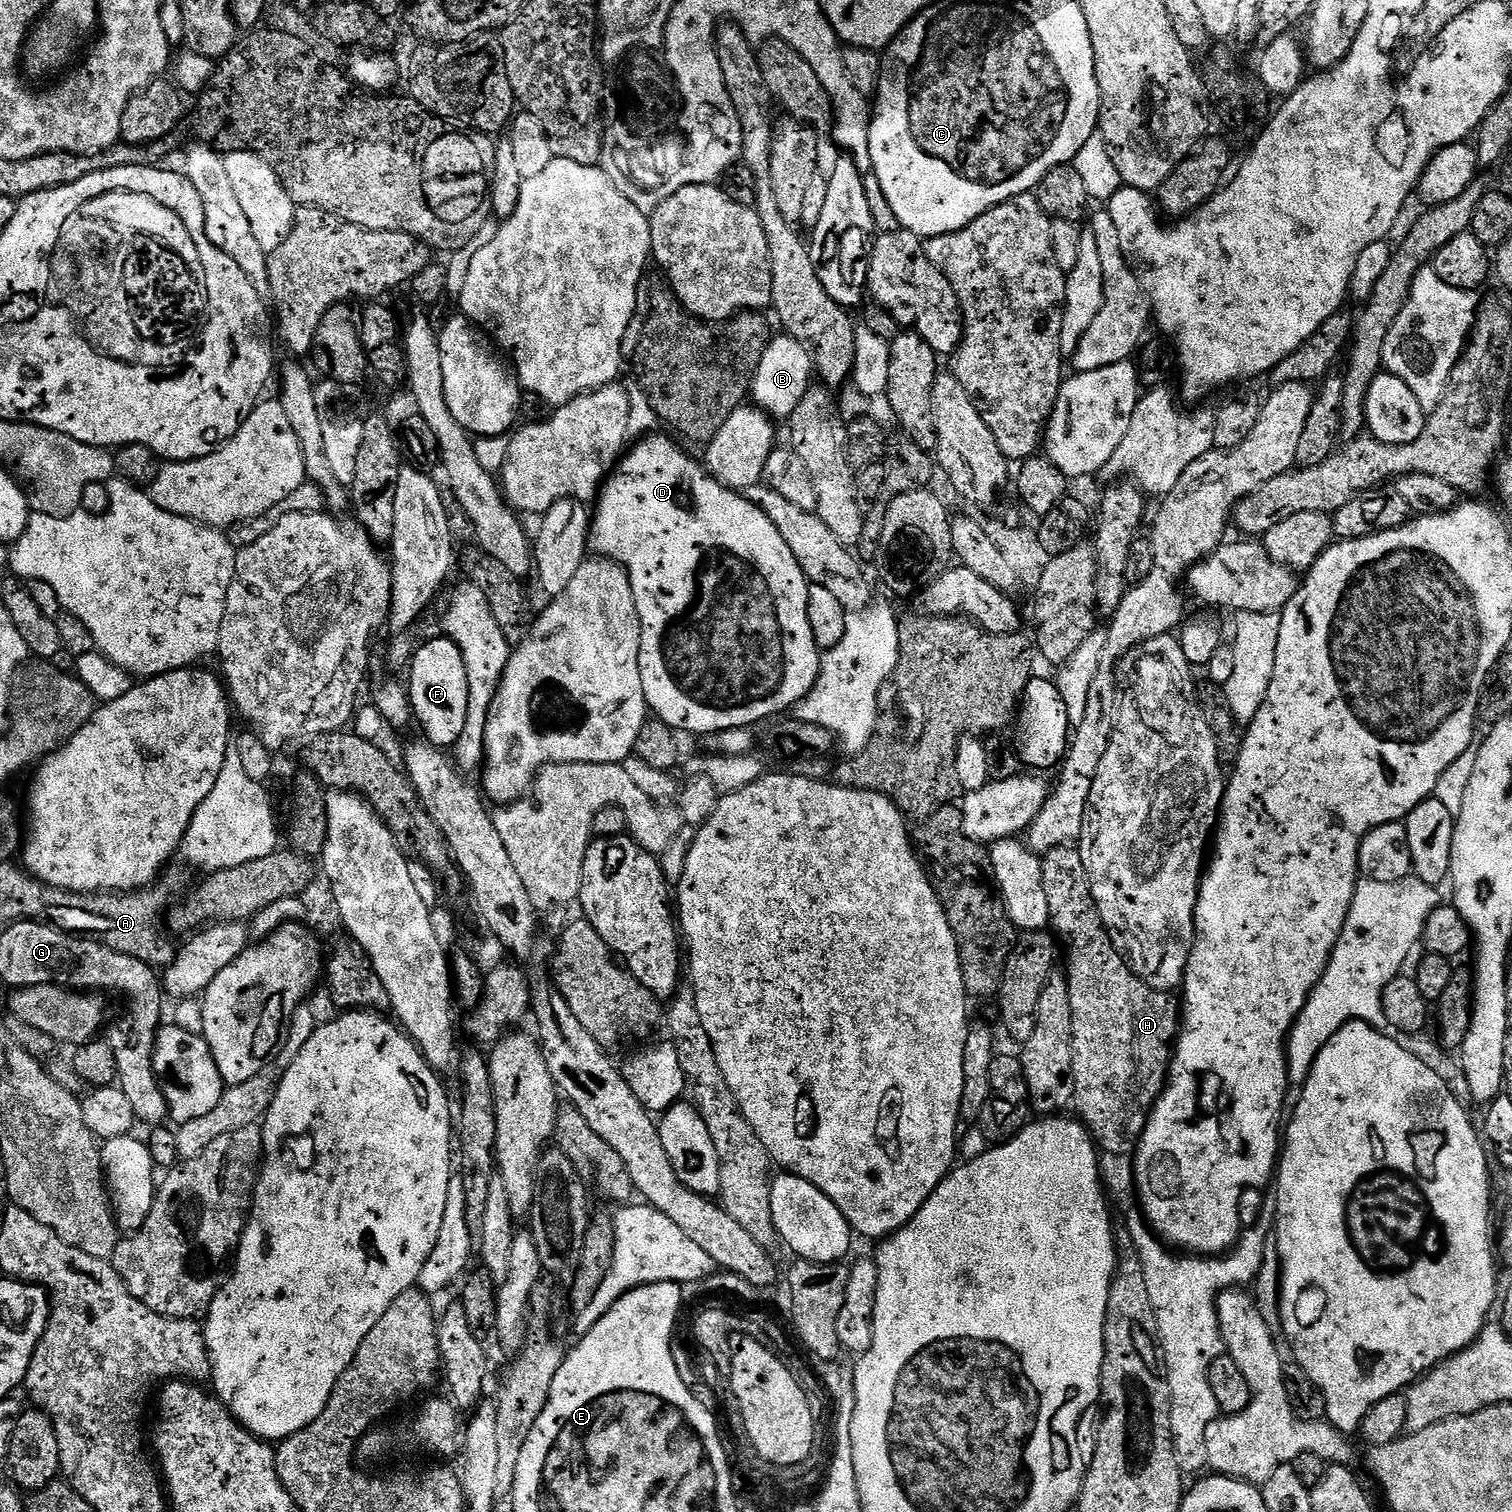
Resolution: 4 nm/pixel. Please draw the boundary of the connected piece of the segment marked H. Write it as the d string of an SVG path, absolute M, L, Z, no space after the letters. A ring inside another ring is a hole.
M1061 846L1043 853L1044 884L1049 899L1050 928L1068 951L1068 989L1070 1010L1074 1010L1072 1049L1074 1050L1074 1112L1092 1134L1101 1153L1128 1158L1140 1145L1148 1125L1148 1116L1156 1099L1164 1093L1174 1049L1182 1031L1182 1004L1171 992L1154 992L1150 985L1132 973L1127 960L1114 946L1112 933L1104 927L1098 906L1092 897L1090 878L1076 846Z

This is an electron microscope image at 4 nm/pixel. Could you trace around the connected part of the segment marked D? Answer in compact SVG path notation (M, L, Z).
M648 434L648 435L645 435L645 436L644 436L644 437L643 437L643 438L640 438L640 439L637 439L637 440L640 440L640 441L638 441L638 442L637 442L637 444L636 444L636 445L634 445L634 444L635 444L635 443L633 443L633 444L632 444L632 445L631 445L631 447L629 447L629 448L628 448L628 449L627 449L627 451L625 451L625 452L624 452L624 453L623 453L623 456L622 456L622 459L621 459L621 460L620 460L620 461L619 461L619 463L617 463L617 465L616 465L616 467L615 467L615 469L614 469L614 471L613 471L613 472L612 472L612 473L611 473L611 475L609 475L609 476L608 476L608 477L607 477L607 479L605 479L605 481L604 481L604 483L603 483L603 485L602 485L602 487L601 487L601 489L600 489L600 491L599 491L599 493L598 493L598 499L597 499L597 500L596 500L596 501L595 501L595 504L594 504L594 507L596 507L596 512L595 512L595 508L594 508L594 515L593 515L593 516L592 516L592 517L591 517L591 531L590 531L590 548L591 548L591 551L592 551L592 552L593 552L593 553L595 553L595 555L596 555L596 556L597 556L597 557L600 557L600 558L603 558L603 559L606 559L606 560L614 560L614 561L616 561L616 562L618 562L618 563L619 563L619 564L620 564L620 565L622 565L622 566L623 566L623 567L624 567L624 568L625 568L625 569L626 569L626 570L627 570L627 571L628 571L628 577L629 577L629 578L630 578L630 586L631 586L631 587L632 587L632 589L633 589L633 590L634 590L634 602L635 602L635 603L636 603L636 609L637 609L637 610L638 610L638 614L639 614L639 615L640 615L640 623L641 623L641 625L642 625L642 639L641 639L641 642L640 642L640 673L641 673L641 674L642 674L642 690L643 690L643 691L644 691L644 697L645 697L645 698L646 698L646 702L647 702L647 703L648 703L648 706L649 706L649 709L650 709L650 712L651 712L651 715L652 715L652 716L653 716L653 717L655 717L655 719L657 719L657 720L660 720L660 721L661 721L661 722L663 722L663 723L666 723L666 724L668 724L668 725L669 725L669 727L671 727L671 728L672 728L672 729L675 729L675 731L676 731L676 732L677 732L677 733L680 733L680 734L683 734L683 732L697 732L697 734L698 734L698 735L700 735L700 736L704 736L704 735L706 735L706 736L705 736L705 737L707 737L707 736L708 736L708 735L709 735L709 734L719 734L719 733L722 733L722 732L725 732L725 731L726 731L726 730L730 730L730 729L731 729L731 728L746 728L746 727L749 727L749 726L756 726L756 723L758 723L758 722L759 722L759 720L764 720L764 719L766 719L766 718L767 718L767 716L776 716L776 715L777 715L777 716L776 716L776 717L779 717L779 716L780 716L780 715L781 715L781 714L784 714L784 713L780 713L780 714L779 714L779 712L784 712L784 711L786 711L786 710L787 710L787 708L788 708L788 711L789 711L789 710L792 710L792 709L795 709L795 706L796 706L796 704L797 704L797 703L798 703L798 702L799 702L799 701L800 701L800 700L801 700L801 699L802 699L802 698L806 698L806 697L807 697L807 696L808 696L808 695L809 695L809 694L810 694L810 690L811 690L811 689L812 689L812 687L813 687L813 686L814 686L814 682L815 682L815 681L816 681L816 679L817 679L817 678L818 678L818 674L819 674L819 673L820 673L820 657L821 657L821 655L822 655L822 652L821 652L821 649L819 649L819 648L817 648L817 646L816 646L816 643L815 643L815 642L814 642L814 634L813 634L813 633L812 633L812 631L811 631L811 630L810 630L810 618L809 618L809 617L808 617L808 589L809 589L809 587L810 587L810 581L809 581L809 579L808 579L808 577L807 577L807 576L805 576L805 574L804 574L804 571L803 571L803 570L802 570L802 566L798 566L798 558L794 558L794 550L790 550L790 546L786 546L786 538L782 538L782 534L780 534L780 533L779 533L779 532L778 532L778 526L774 526L774 522L770 522L770 518L769 518L769 517L768 517L768 516L767 516L767 515L766 515L766 514L765 514L765 513L764 513L764 512L763 512L763 510L761 510L761 508L760 508L760 506L759 506L759 504L755 504L755 502L754 502L754 501L752 501L752 500L749 500L749 499L748 499L748 497L747 497L747 495L744 495L744 494L741 494L741 493L740 493L740 492L739 492L739 491L736 491L736 490L733 490L733 489L731 489L731 488L728 488L728 487L726 487L726 486L725 486L725 484L719 484L719 482L718 482L718 481L716 481L716 479L715 479L715 478L713 478L713 477L712 477L712 476L711 476L711 474L710 474L710 473L708 473L708 469L707 469L707 467L705 467L705 465L704 465L704 464L703 464L703 463L701 463L701 461L700 461L700 460L699 460L699 459L697 459L697 457L696 457L696 460L697 460L697 461L696 461L696 460L695 460L695 458L694 458L694 457L692 457L692 456L687 456L687 454L686 454L686 453L684 453L684 452L683 452L683 450L682 450L682 449L680 449L680 448L679 448L679 446L678 446L678 445L676 445L676 444L675 444L675 442L674 442L674 441L672 441L672 440L670 440L670 439L669 439L669 438L668 438L668 437L666 437L666 436L656 436L656 435L657 435L657 434Z

